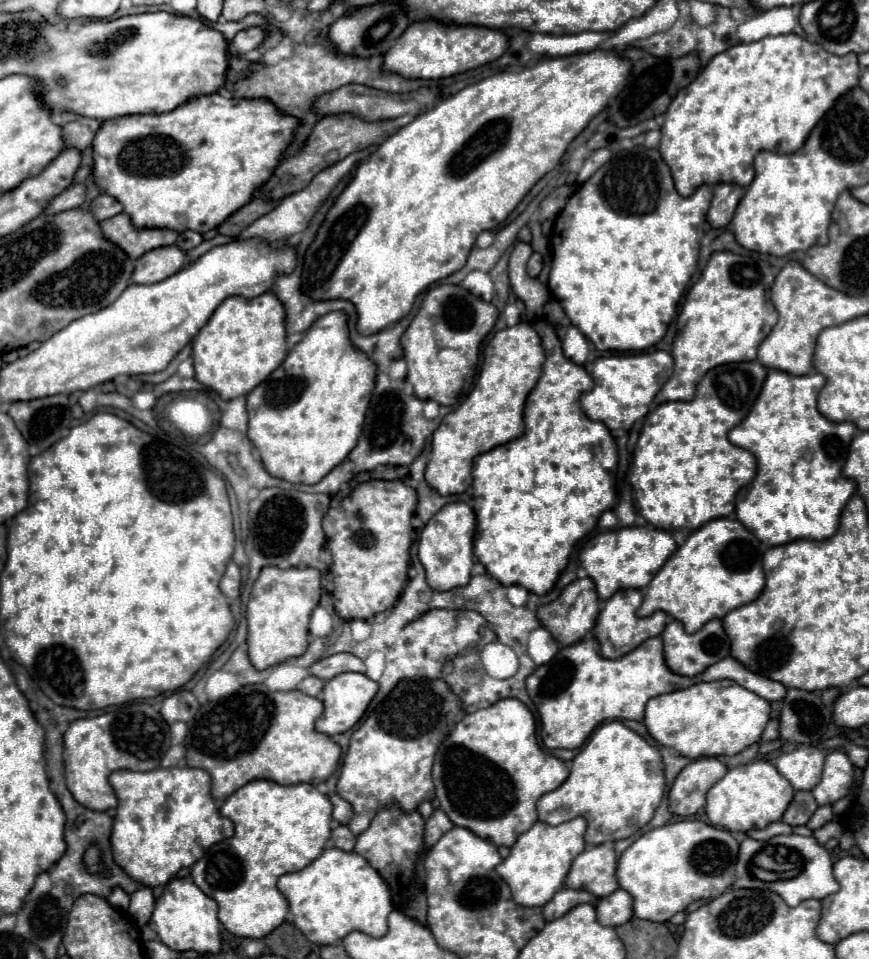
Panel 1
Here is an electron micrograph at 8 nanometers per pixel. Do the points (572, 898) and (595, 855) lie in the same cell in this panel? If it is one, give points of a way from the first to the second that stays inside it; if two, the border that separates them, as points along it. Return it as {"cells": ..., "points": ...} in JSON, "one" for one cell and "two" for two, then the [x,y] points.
{"cells":"two","points":[[564,887],[572,890],[584,890],[584,892],[592,893],[598,900]]}

